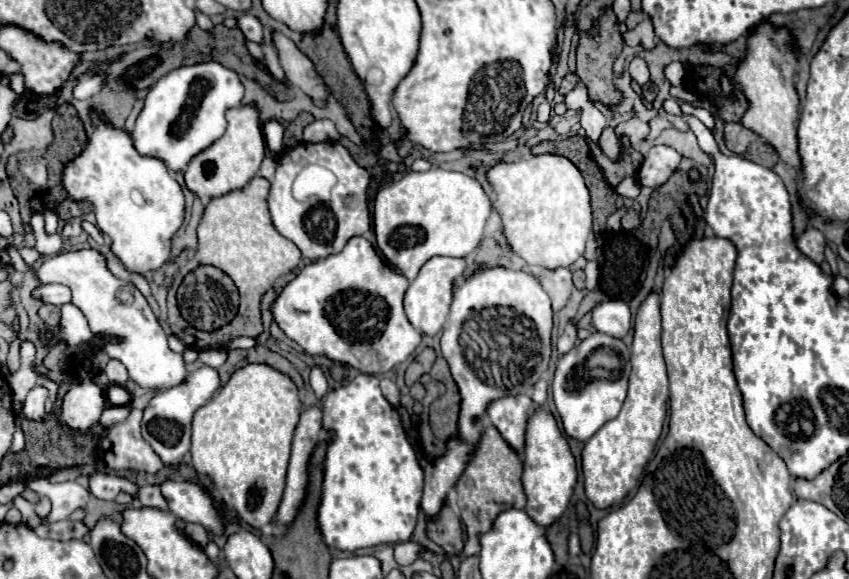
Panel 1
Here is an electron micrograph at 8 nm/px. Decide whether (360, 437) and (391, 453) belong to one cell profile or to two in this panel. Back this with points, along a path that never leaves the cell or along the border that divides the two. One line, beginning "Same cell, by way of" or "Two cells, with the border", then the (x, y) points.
Same cell, by way of (390, 447)

